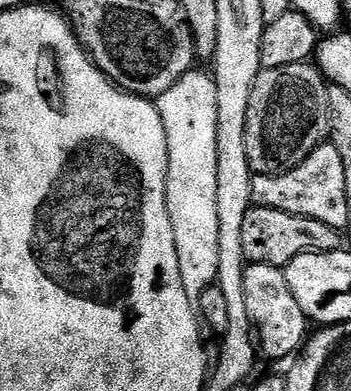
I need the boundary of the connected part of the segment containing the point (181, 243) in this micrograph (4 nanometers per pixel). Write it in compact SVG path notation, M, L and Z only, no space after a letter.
M192 67L185 75L181 75L181 79L177 79L177 83L173 83L173 87L169 87L169 91L165 91L157 98L159 106L159 114L165 123L165 135L167 136L167 146L169 147L169 171L167 172L167 210L169 211L169 219L173 223L173 239L177 247L177 259L181 267L181 283L185 287L185 291L193 299L203 296L204 291L212 288L219 280L219 256L217 255L217 155L213 150L217 147L217 103L215 102L215 94L212 86L203 78L203 73L199 67Z

